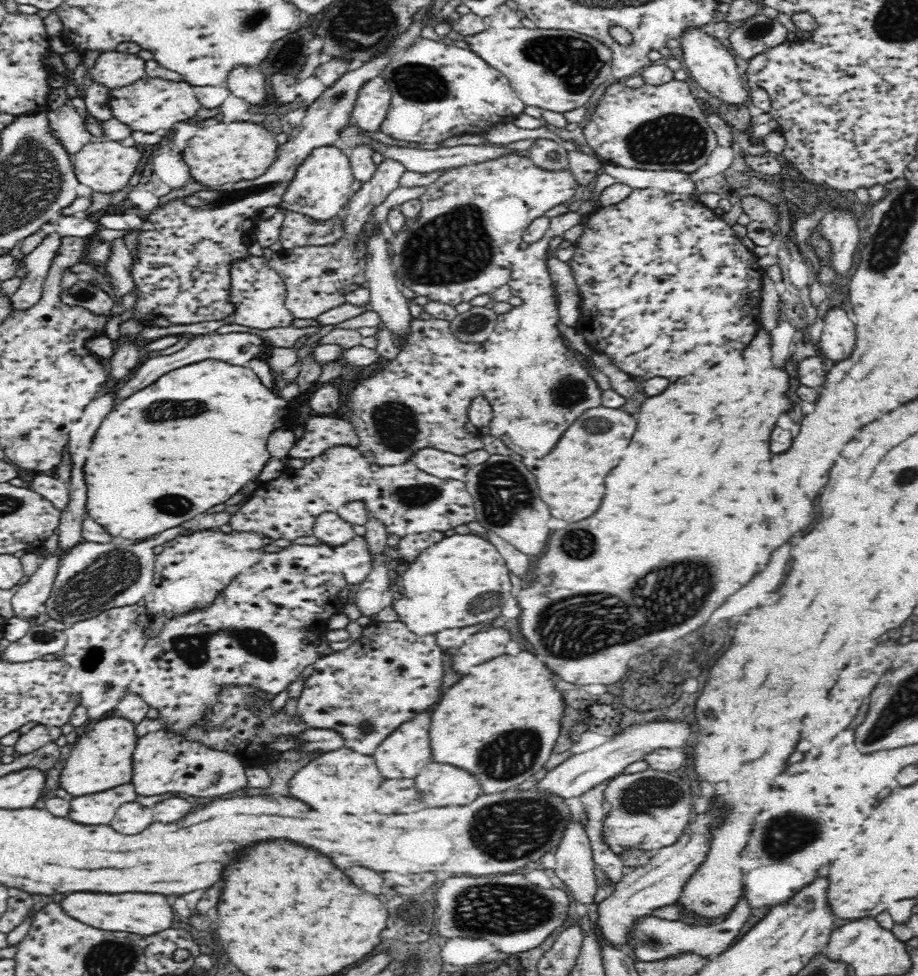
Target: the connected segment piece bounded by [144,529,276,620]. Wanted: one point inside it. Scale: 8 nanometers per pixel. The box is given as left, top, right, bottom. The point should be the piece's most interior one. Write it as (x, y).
(189, 573)

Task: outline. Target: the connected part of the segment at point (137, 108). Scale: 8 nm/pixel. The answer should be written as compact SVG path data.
M144 77L134 84L122 88L112 88L108 92L108 105L112 117L142 132L165 133L176 124L196 116L201 104L194 94L194 87L182 80L174 82L162 78Z

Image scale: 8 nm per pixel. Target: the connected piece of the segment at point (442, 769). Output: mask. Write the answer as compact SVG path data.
M438 762L427 764L414 779L425 806L430 808L470 804L482 790L470 772Z

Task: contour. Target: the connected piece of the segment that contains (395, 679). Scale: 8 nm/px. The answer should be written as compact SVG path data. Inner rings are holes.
M398 620L394 622L368 622L368 625L364 626L360 638L353 640L352 646L345 647L340 650L340 652L333 652L330 655L320 656L314 663L314 671L306 678L301 695L297 698L297 715L302 719L302 722L306 723L307 728L332 729L344 737L344 746L354 750L354 752L360 752L366 756L373 756L376 752L376 748L379 747L379 744L390 733L393 733L402 723L413 719L419 712L434 708L434 705L441 699L441 688L444 688L442 687L442 682L444 682L443 676L445 675L443 654L442 648L438 646L436 642L435 635L414 635L407 628L406 624ZM364 724L371 726L371 729L369 731L364 731L364 729L362 729L364 728Z

